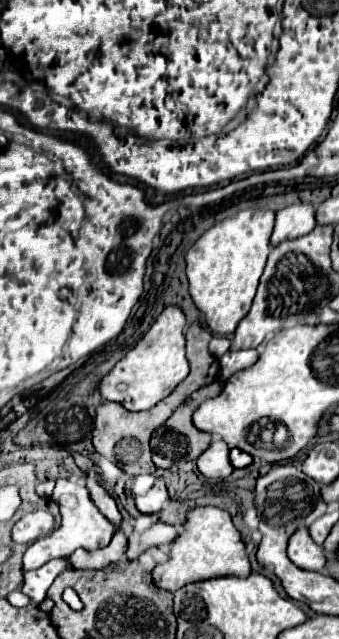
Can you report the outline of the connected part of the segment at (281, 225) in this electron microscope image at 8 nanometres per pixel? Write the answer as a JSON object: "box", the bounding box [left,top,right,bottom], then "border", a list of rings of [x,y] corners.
{"box":[271,204,317,246],"border":[[[295,204],[279,210],[275,214],[275,228],[271,236],[271,246],[281,244],[281,240],[293,240],[309,234],[317,226],[315,208],[311,204]]]}

